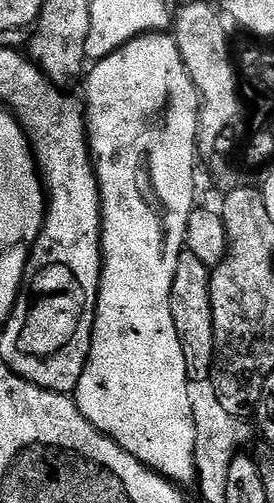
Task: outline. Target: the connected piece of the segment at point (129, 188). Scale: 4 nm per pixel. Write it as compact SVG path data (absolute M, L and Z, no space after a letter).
M149 33L138 35L129 43L122 44L117 51L99 60L88 75L88 99L86 98L86 118L88 121L88 146L92 152L92 161L96 169L96 180L100 186L100 216L104 219L100 226L100 249L102 266L100 269L100 292L96 298L96 320L92 330L92 344L86 361L86 369L78 381L74 398L82 417L90 421L101 435L110 437L126 453L130 453L139 463L144 463L150 470L156 471L165 479L171 479L177 485L192 483L196 478L196 426L194 409L190 409L190 382L186 373L186 357L182 357L182 341L178 329L174 329L174 317L170 309L170 297L174 285L174 269L178 269L178 257L185 250L186 221L190 217L196 195L196 151L198 152L198 132L200 130L200 95L184 62L180 60L180 51L176 40L168 33Z

